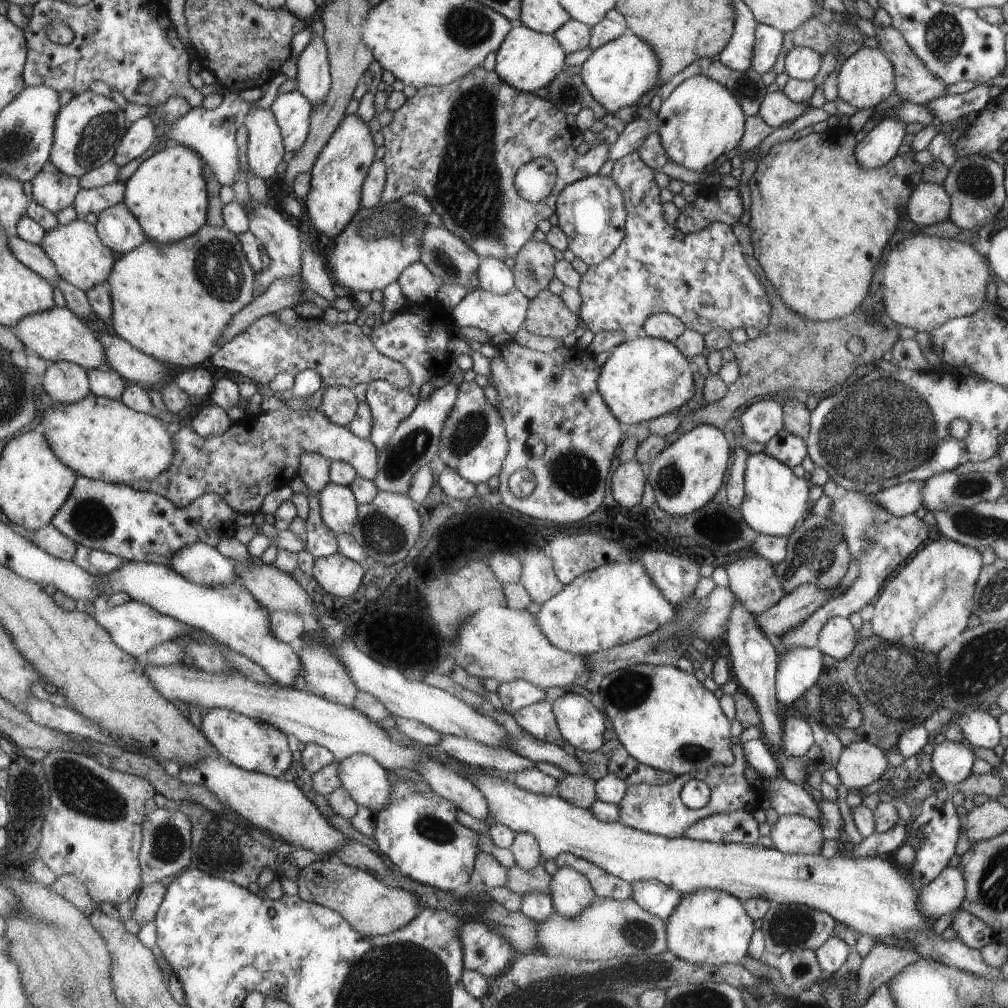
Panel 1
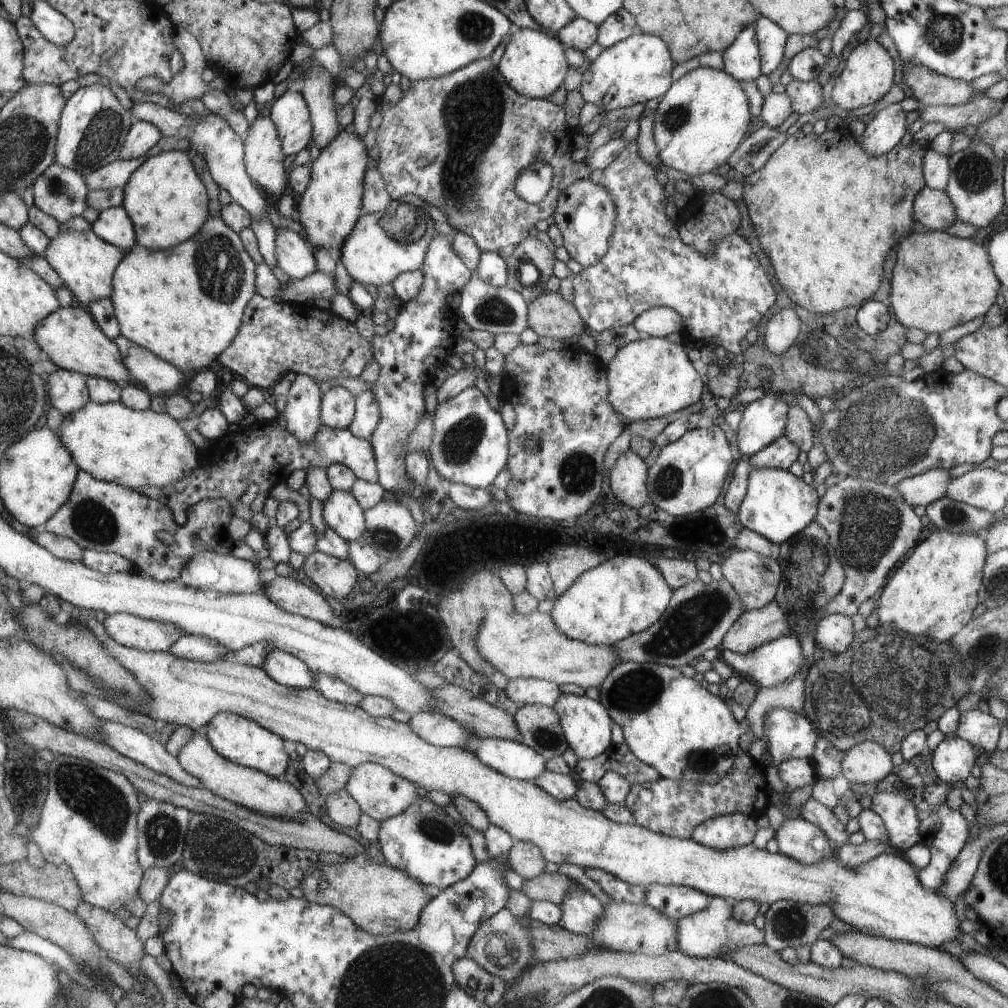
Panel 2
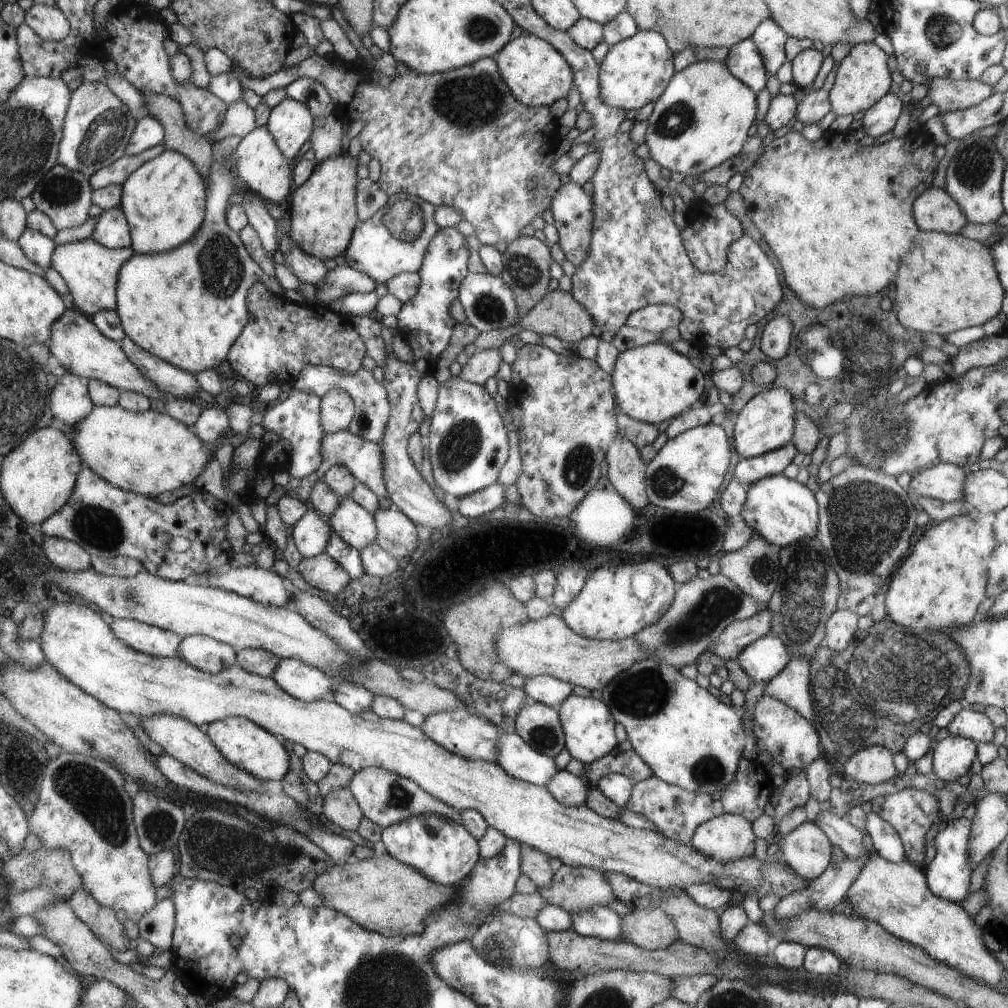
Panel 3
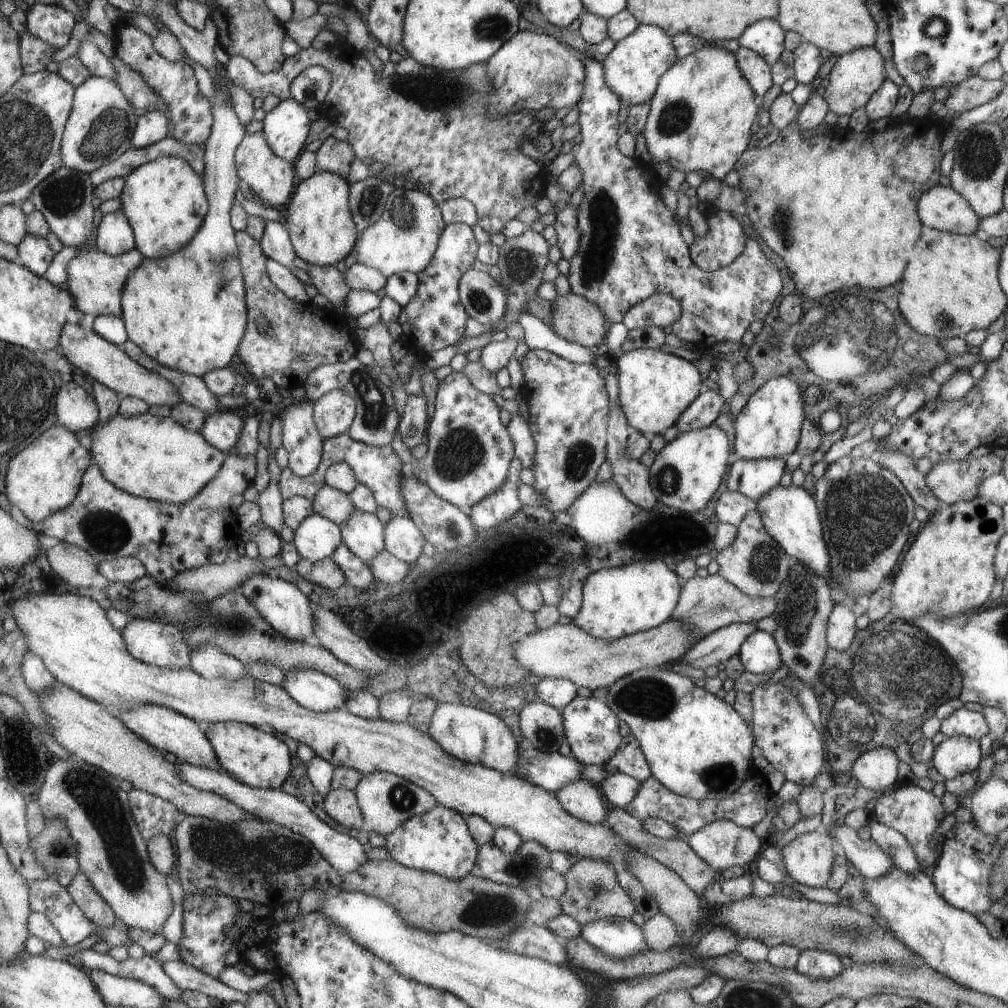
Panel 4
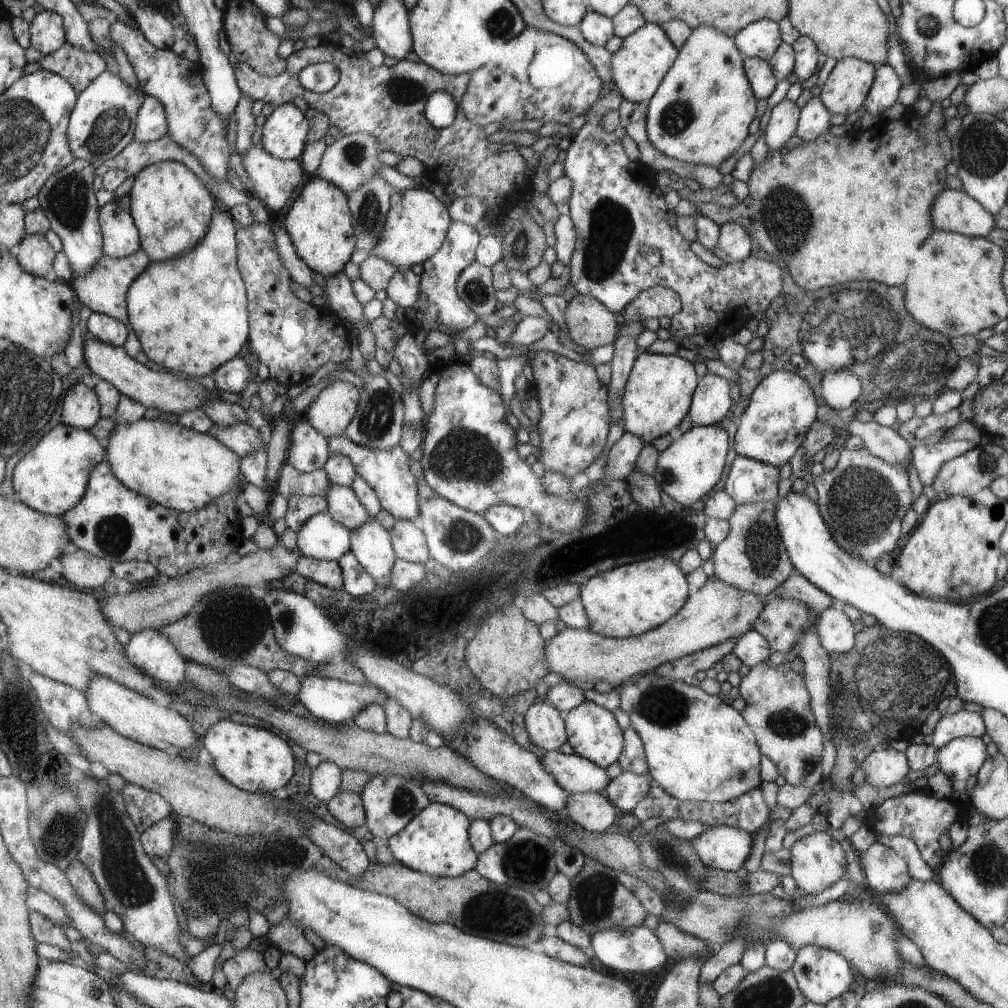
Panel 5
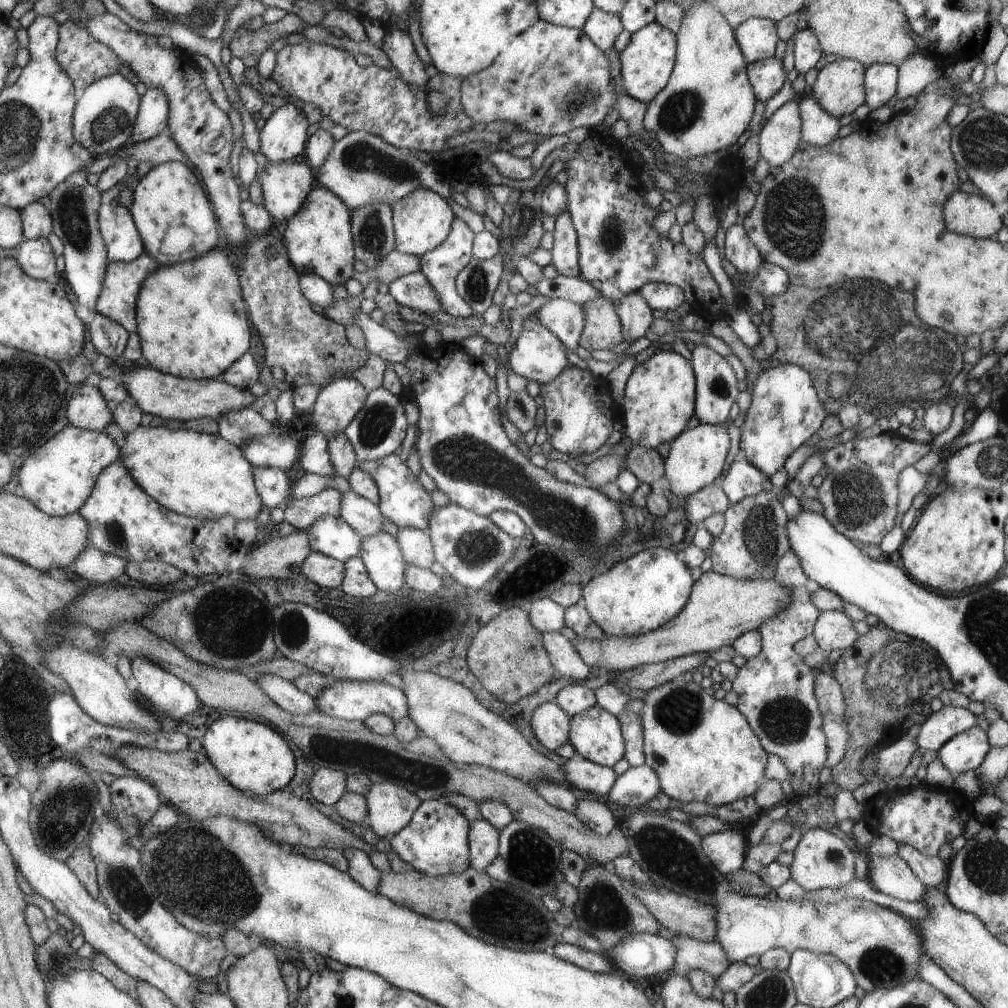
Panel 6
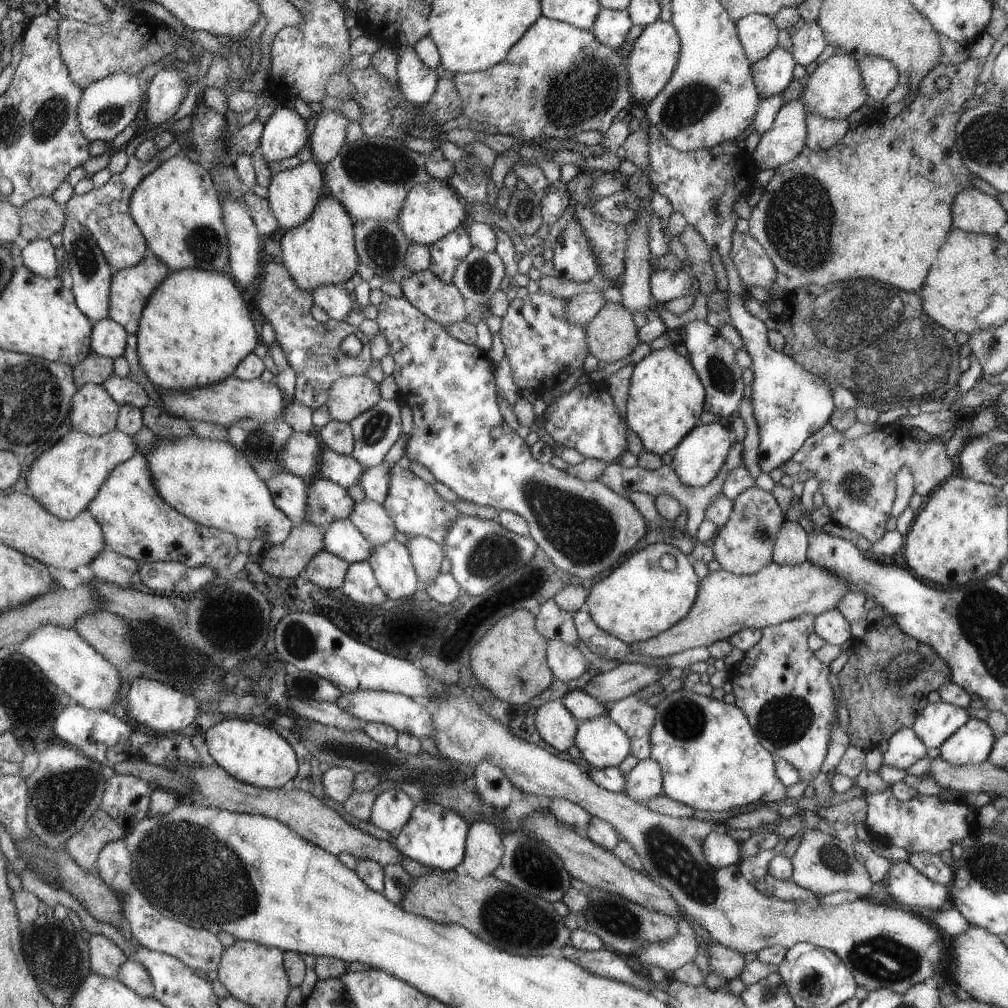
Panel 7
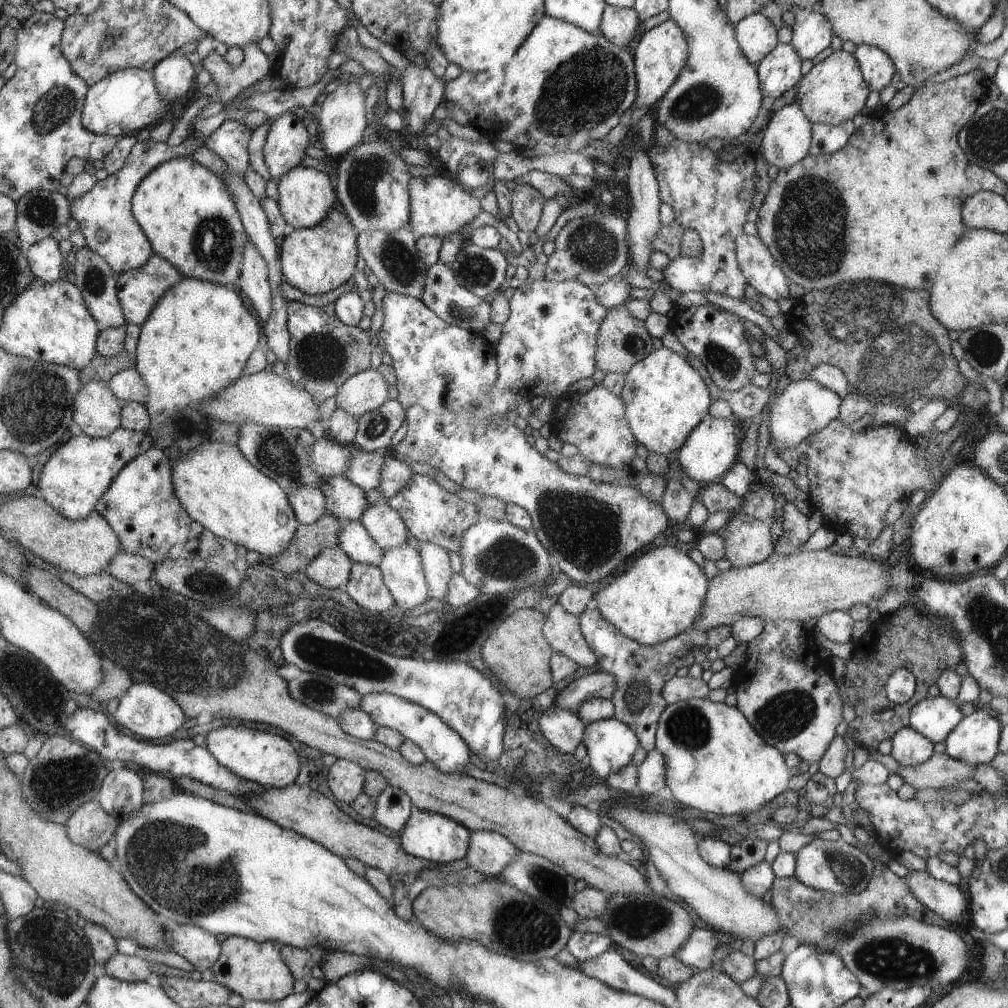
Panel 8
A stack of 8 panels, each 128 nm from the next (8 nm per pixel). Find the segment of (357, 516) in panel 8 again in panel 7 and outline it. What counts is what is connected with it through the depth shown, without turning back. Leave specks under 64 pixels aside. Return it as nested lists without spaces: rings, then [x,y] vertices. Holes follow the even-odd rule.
[[[322,477],[309,487],[309,518],[306,521],[326,529],[335,521],[349,519],[355,507],[356,502],[346,488]]]

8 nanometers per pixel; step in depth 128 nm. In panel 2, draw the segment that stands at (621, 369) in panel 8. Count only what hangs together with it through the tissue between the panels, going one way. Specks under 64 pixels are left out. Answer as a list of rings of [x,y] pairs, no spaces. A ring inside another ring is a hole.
[[[546,291],[529,303],[527,327],[538,336],[574,344],[584,330],[584,321],[573,301],[559,292]]]

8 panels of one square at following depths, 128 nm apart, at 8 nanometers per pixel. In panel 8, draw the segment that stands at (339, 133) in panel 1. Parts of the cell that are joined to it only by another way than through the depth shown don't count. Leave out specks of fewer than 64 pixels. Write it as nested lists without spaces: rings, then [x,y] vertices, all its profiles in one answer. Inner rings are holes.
[[[342,209],[330,212],[317,226],[287,232],[280,250],[285,281],[308,295],[326,295],[340,287],[354,274],[358,262],[358,232]]]

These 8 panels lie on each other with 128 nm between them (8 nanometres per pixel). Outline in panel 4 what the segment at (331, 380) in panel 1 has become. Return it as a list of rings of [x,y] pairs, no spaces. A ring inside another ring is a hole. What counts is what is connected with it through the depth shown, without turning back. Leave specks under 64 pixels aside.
[[[246,231],[236,232],[236,242],[238,252],[240,252],[246,302],[248,302],[248,328],[246,328],[245,336],[238,347],[237,355],[252,376],[256,376],[260,380],[260,383],[262,380],[270,378],[278,389],[285,388],[292,391],[305,384],[307,376],[314,368],[320,368],[322,364],[346,362],[350,358],[358,356],[358,352],[362,352],[362,340],[358,338],[358,332],[355,331],[355,328],[350,326],[350,316],[344,316],[323,303],[322,300],[302,303],[286,296],[273,283],[273,280],[270,280],[268,269],[265,266],[268,258],[261,242],[258,242]]]

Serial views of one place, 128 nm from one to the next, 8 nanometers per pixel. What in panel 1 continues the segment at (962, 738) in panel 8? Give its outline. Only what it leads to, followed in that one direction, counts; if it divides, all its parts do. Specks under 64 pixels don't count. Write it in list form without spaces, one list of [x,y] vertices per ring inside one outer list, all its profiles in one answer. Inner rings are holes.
[[[945,740],[931,756],[933,775],[942,784],[958,785],[971,776],[976,754],[961,741]]]

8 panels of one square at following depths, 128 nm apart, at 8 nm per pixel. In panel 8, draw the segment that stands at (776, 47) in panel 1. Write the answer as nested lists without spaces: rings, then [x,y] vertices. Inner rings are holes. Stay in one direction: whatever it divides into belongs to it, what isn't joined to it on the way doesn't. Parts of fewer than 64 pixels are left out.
[[[757,11],[736,24],[736,38],[748,60],[759,64],[779,44],[777,30],[768,17]]]

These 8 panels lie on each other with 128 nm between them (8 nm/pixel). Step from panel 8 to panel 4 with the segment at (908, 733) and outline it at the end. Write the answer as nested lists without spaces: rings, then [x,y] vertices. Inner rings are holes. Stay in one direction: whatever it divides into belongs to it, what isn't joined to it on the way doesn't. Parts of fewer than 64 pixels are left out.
[[[876,747],[857,759],[850,774],[862,787],[881,792],[899,782],[898,764],[900,759],[894,749]]]

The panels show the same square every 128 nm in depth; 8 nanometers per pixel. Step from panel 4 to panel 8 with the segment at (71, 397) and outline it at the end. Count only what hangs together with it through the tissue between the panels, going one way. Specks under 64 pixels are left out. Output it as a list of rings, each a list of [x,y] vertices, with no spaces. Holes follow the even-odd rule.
[[[103,381],[89,383],[78,394],[75,425],[78,432],[104,439],[112,437],[123,428],[123,412],[126,402]]]

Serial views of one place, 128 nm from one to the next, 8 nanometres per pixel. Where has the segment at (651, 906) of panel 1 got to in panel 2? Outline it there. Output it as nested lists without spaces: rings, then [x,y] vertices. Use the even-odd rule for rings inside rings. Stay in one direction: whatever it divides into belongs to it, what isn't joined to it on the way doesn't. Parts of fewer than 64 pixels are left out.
[[[648,884],[644,903],[678,921],[686,914],[704,910],[710,898],[709,894],[682,885]]]

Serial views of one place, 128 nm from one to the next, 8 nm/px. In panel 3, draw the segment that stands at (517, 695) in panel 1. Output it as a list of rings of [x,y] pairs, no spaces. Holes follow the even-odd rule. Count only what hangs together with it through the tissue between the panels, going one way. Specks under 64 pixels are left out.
[[[538,675],[526,679],[522,690],[526,692],[531,702],[558,708],[572,694],[572,688],[571,684],[563,680],[548,675]]]

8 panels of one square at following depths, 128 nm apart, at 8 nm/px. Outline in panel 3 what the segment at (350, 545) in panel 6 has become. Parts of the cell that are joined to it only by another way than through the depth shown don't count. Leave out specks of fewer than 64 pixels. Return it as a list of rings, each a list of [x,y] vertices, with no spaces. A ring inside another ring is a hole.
[[[309,510],[293,526],[293,537],[298,552],[303,557],[312,557],[324,553],[333,530],[327,518],[318,516],[315,510]]]

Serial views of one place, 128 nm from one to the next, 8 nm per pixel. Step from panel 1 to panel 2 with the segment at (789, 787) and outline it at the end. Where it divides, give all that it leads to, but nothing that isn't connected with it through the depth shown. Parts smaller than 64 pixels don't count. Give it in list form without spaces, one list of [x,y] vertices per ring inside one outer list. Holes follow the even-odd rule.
[[[811,797],[803,806],[800,806],[798,816],[818,825],[826,833],[826,836],[837,845],[848,843],[850,834],[846,832],[844,824],[834,816],[832,809],[828,809],[814,798]]]

